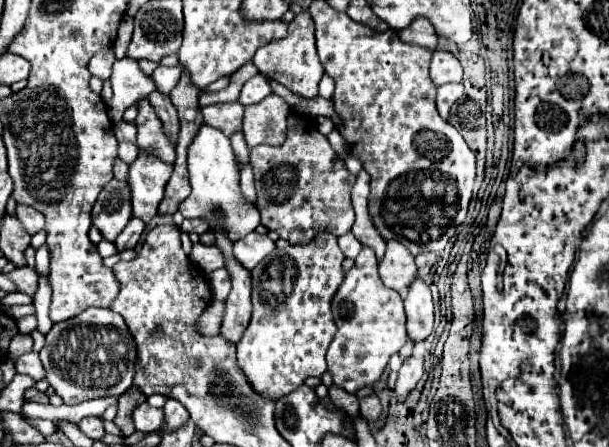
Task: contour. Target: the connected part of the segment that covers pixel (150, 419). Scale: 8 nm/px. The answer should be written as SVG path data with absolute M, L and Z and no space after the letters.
M142 403L140 407L134 409L132 413L134 417L134 425L136 425L136 431L158 431L162 429L164 425L164 411L162 409L156 409L156 407L150 407L148 403Z

